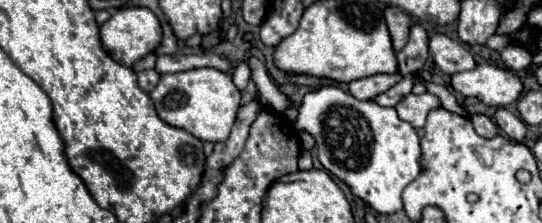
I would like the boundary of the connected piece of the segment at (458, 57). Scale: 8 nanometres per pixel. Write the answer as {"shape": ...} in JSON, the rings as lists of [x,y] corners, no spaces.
{"shape":[[[440,33],[430,39],[430,53],[432,53],[434,63],[448,75],[476,67],[474,57],[470,55],[470,51],[464,45],[456,43],[450,37],[440,35]]]}

